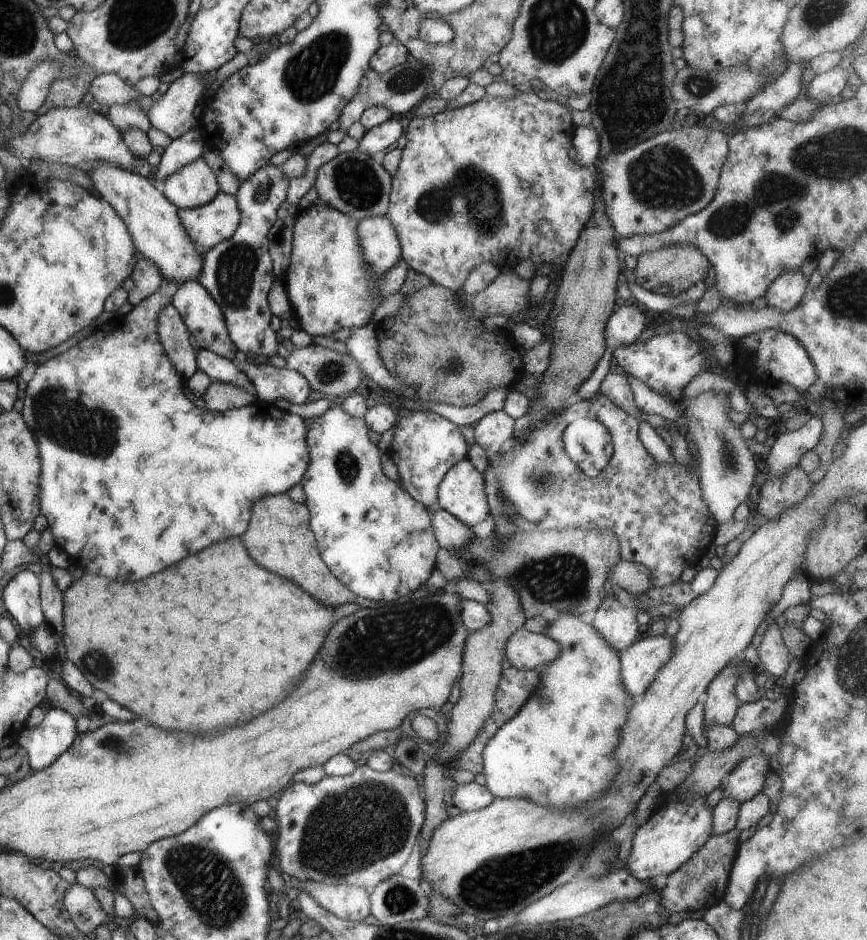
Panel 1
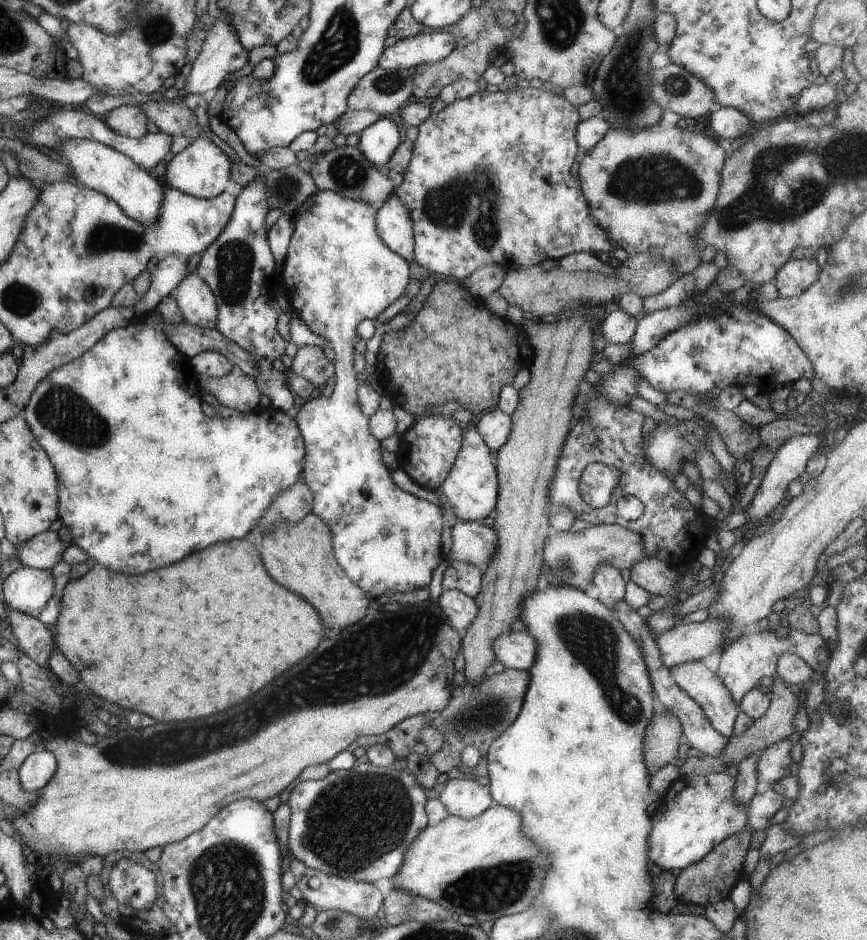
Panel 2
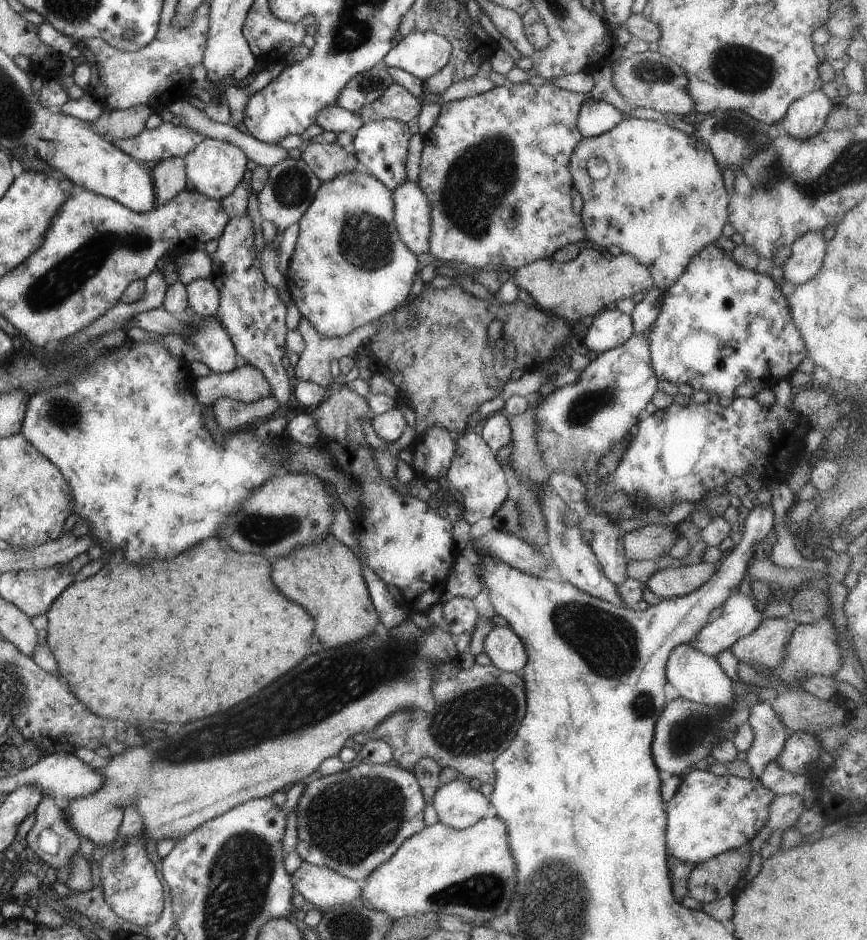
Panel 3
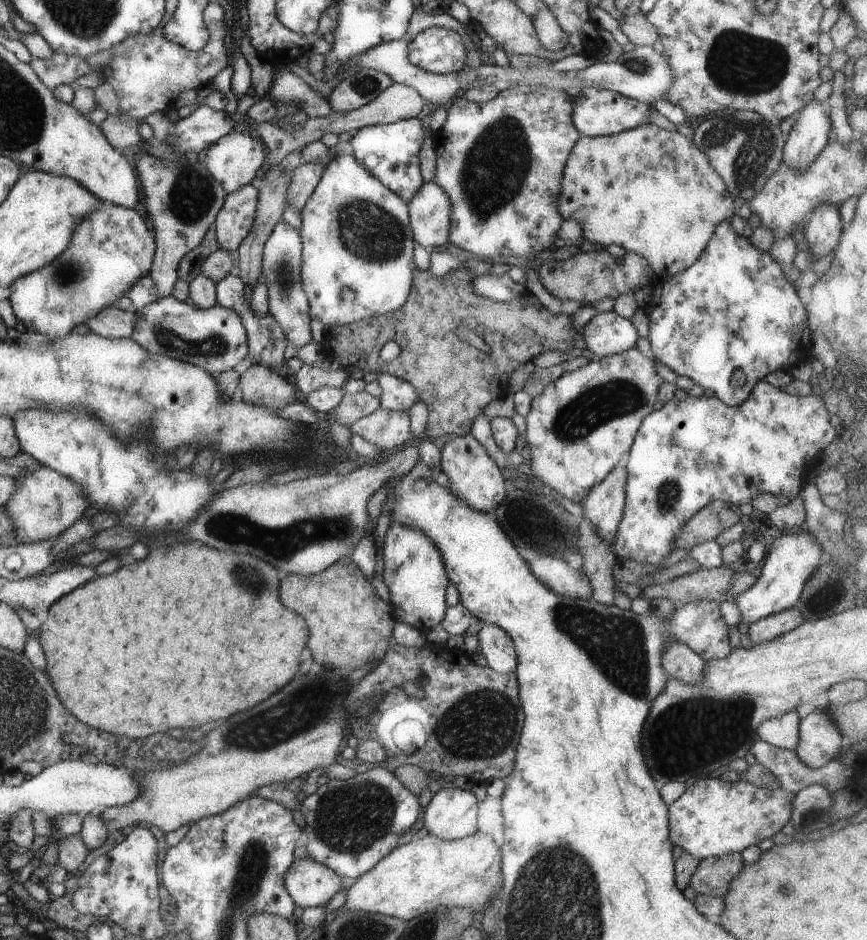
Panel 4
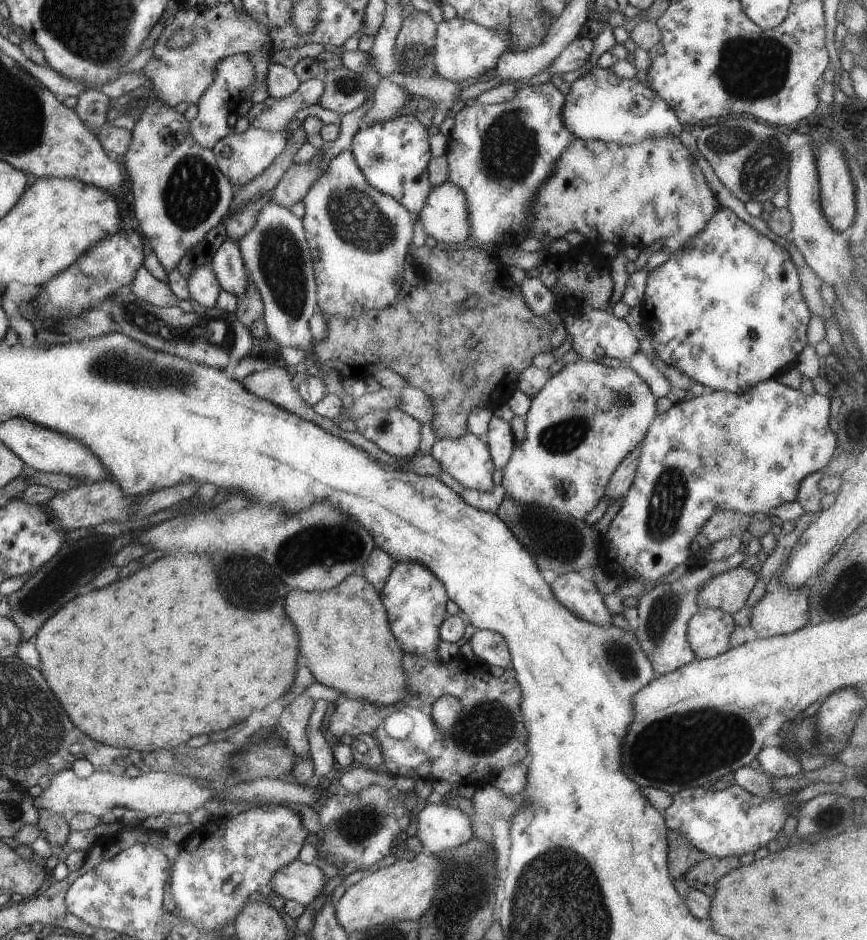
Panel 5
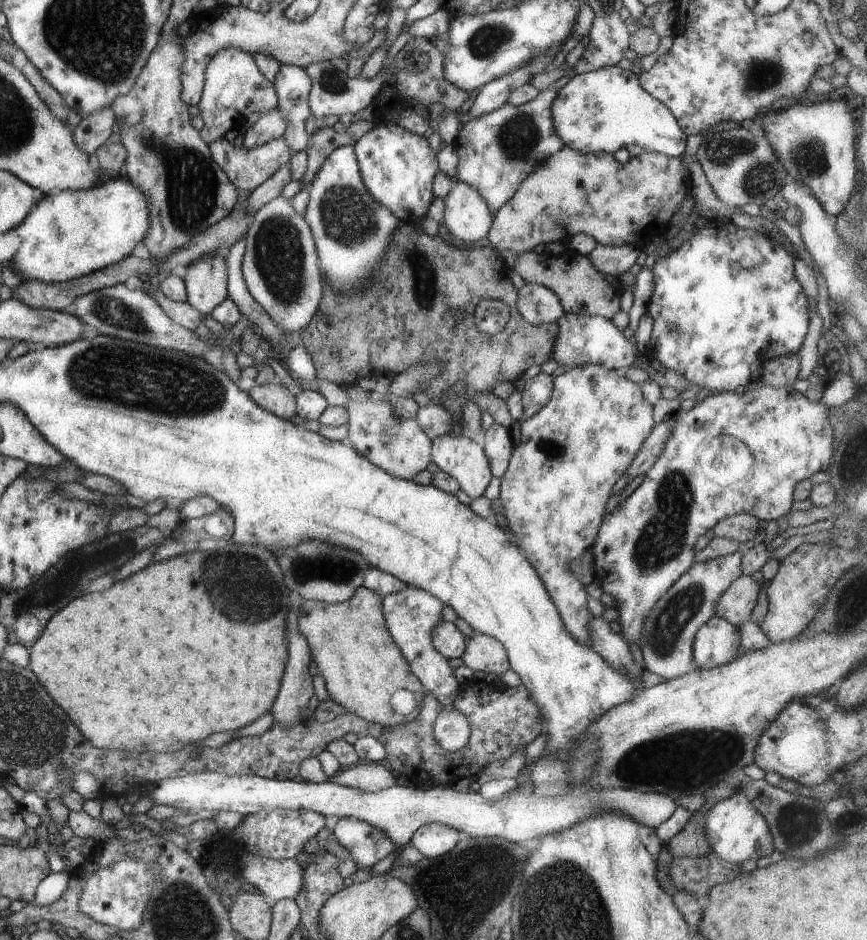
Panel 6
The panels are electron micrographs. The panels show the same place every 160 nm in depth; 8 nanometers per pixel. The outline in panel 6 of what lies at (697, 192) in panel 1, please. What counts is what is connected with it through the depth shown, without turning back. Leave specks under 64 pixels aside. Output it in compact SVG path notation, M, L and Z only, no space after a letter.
M562 146L540 162L494 212L486 238L497 254L502 250L511 250L516 255L520 255L537 244L546 245L552 242L568 244L571 237L578 232L585 232L602 245L631 244L643 250L654 235L662 233L662 230L680 215L677 213L679 204L689 195L688 174L683 170L681 157L675 158L644 151L639 155L629 156L627 162L621 164L612 154L582 153Z

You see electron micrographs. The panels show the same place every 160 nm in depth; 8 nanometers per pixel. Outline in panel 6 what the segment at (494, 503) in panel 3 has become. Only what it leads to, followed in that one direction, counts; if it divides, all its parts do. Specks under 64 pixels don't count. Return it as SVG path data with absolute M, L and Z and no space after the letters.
M441 435L431 439L430 448L431 461L443 471L453 477L468 497L476 499L483 494L492 474L489 470L488 460L485 458L484 448L463 435Z

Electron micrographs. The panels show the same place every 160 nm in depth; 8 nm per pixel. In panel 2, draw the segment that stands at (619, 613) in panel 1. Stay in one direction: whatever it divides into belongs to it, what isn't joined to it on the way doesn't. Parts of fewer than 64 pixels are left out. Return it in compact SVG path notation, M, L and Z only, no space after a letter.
M608 562L598 564L592 574L592 583L599 590L598 601L612 611L614 604L624 598L624 583L618 568Z

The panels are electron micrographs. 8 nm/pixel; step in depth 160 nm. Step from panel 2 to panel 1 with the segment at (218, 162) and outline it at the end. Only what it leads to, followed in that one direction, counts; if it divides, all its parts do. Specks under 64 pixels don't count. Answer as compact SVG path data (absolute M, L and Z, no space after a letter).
M202 157L185 163L163 180L163 196L178 209L204 205L219 192L215 174Z

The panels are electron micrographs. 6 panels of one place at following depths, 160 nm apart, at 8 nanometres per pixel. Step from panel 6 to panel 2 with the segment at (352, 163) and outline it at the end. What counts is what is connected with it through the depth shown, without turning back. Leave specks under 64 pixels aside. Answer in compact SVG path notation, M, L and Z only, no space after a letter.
M322 190L311 193L291 215L294 226L293 234L291 235L284 261L282 262L282 269L278 274L280 287L283 289L287 297L288 304L291 308L291 313L298 316L300 321L306 324L306 327L311 330L314 335L323 337L333 349L335 353L334 362L334 388L331 394L326 398L321 395L311 401L307 401L299 406L298 413L294 418L298 424L299 432L301 433L304 442L304 463L302 464L301 480L309 487L313 495L312 513L317 515L329 527L330 535L332 536L332 551L333 556L339 563L339 566L345 571L345 574L363 591L369 594L371 598L379 596L383 592L403 592L410 593L417 589L427 587L431 582L431 572L444 559L445 552L445 536L447 527L445 523L445 516L442 515L442 510L435 504L416 498L409 493L399 489L390 477L391 470L388 469L381 461L381 450L379 450L380 442L369 432L368 417L366 417L359 408L357 402L357 389L359 382L355 380L356 372L353 369L353 355L354 346L357 342L358 336L355 328L361 320L374 320L376 316L385 310L389 304L397 300L399 296L403 295L403 290L409 282L409 274L407 271L408 262L397 253L394 253L376 233L376 226L374 223L374 216L377 212L375 204L370 205L363 199L352 199L344 197L337 191Z

